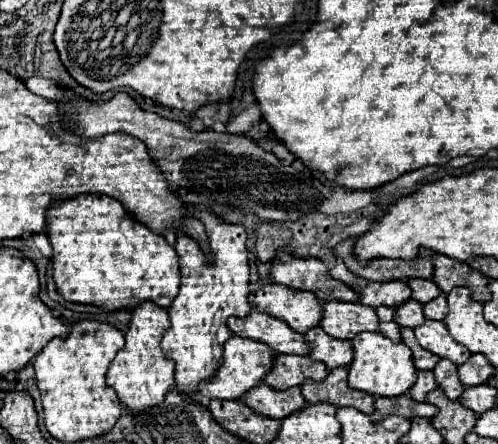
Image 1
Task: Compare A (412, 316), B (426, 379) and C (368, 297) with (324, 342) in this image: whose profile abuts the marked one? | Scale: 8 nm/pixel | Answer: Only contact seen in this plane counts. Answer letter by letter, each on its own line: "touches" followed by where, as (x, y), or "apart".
A: apart
B: apart
C: apart

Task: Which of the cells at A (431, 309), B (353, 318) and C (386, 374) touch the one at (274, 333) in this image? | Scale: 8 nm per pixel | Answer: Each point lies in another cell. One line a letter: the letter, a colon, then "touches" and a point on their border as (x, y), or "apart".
A: apart
B: apart
C: apart

